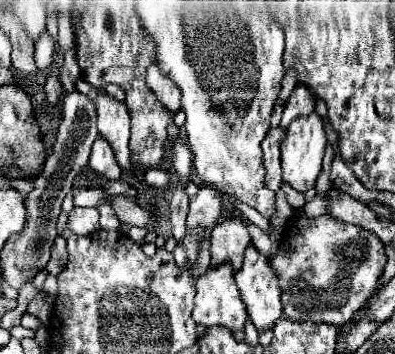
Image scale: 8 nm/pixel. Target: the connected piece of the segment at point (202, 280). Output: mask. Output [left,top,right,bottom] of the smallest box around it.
[192,263,248,331]

